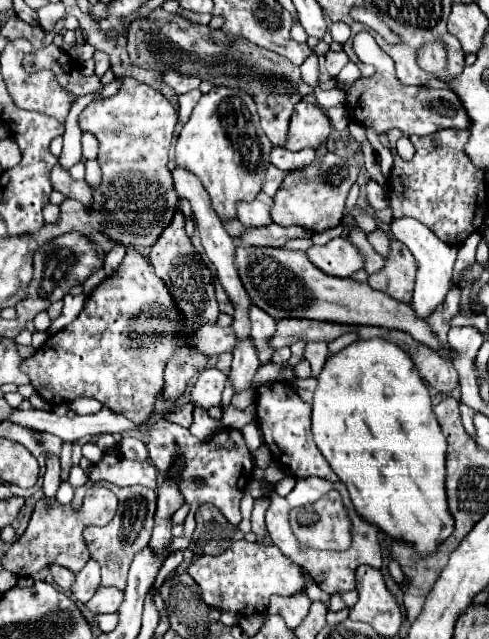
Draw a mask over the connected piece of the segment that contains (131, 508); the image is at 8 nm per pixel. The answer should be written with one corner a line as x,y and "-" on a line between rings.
96,483
96,485
104,485
116,493
118,511
108,525
86,527
84,541
90,551
90,557
96,559
102,567
102,585
114,585
118,589
124,589
126,577
128,577
128,567
130,567
134,555
140,553
150,541
152,523
154,523
152,519
154,519
154,511
156,511
156,493
154,493
154,489
142,487
142,485
132,485
132,487
118,487
112,483

